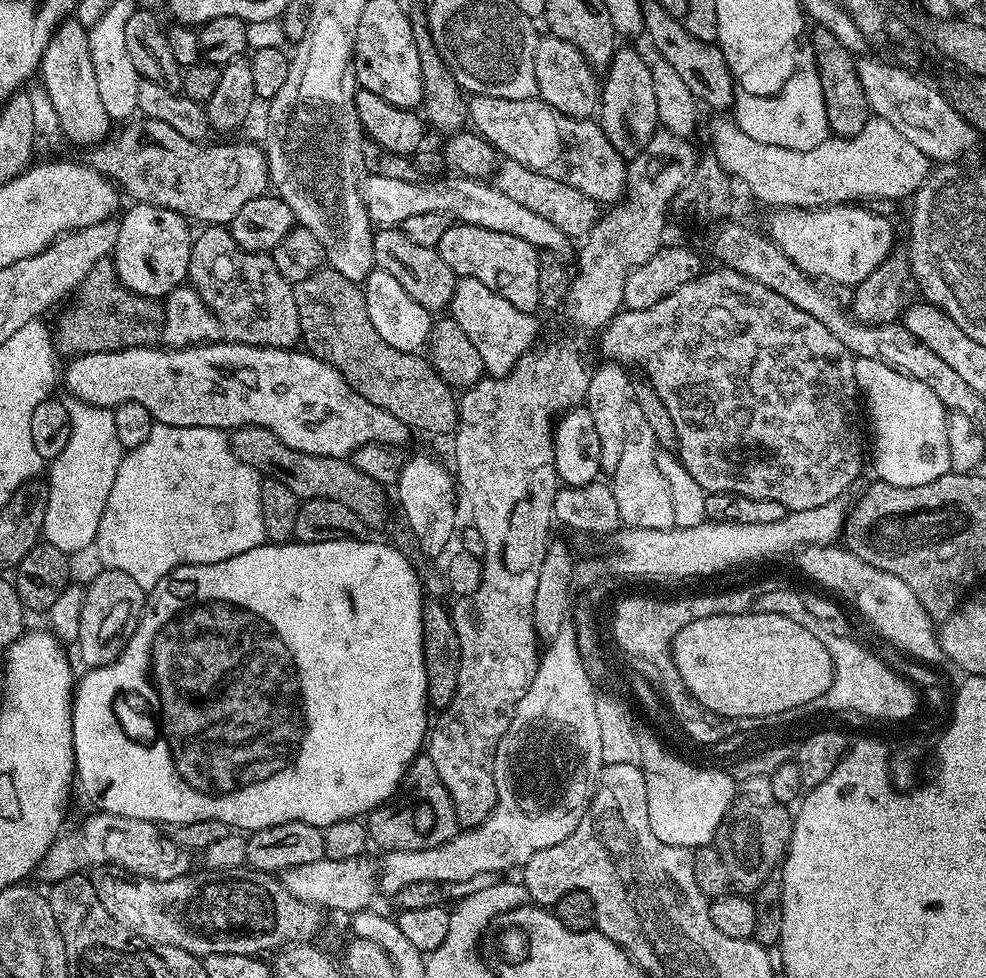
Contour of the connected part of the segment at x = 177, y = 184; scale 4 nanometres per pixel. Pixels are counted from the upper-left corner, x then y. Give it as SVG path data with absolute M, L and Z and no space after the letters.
M147 118L133 119L121 128L124 129L120 133L109 135L91 149L90 167L115 182L121 193L129 192L135 203L169 208L181 212L189 221L201 220L199 223L204 226L228 226L231 225L234 214L238 214L238 210L246 206L246 202L254 202L254 198L269 191L268 159L259 143L209 143L205 146L195 140L182 138L182 134L178 134L178 130L172 129L167 122Z

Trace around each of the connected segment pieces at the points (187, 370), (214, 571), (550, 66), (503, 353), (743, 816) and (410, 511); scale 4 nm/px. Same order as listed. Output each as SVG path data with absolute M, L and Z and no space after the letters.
M217 342L214 344L197 344L194 348L167 348L164 346L123 348L117 352L99 352L98 354L73 356L67 363L68 369L66 369L65 372L63 369L62 372L62 384L68 387L69 393L67 393L67 395L69 397L81 400L82 403L93 404L94 407L111 410L115 410L122 402L142 402L142 406L146 406L146 410L150 410L150 414L155 423L174 426L175 428L219 428L221 430L235 430L253 424L254 426L268 428L270 434L274 434L282 442L286 442L286 446L290 446L299 452L314 454L315 456L343 456L345 458L351 457L352 453L367 444L404 446L400 444L406 443L408 436L410 436L410 429L402 422L398 422L398 418L394 418L394 414L386 414L386 410L382 410L382 406L374 406L374 402L366 402L366 398L362 398L362 394L358 394L354 391L346 382L346 378L342 378L342 374L338 374L338 370L334 370L334 366L322 362L307 350L259 348L258 346L246 346L245 344Z
M353 538L350 540L327 540L317 544L301 544L289 542L286 544L273 544L265 542L259 544L254 550L246 550L246 554L238 554L234 558L226 558L222 562L213 564L183 564L174 571L162 577L147 593L144 601L144 612L140 615L138 626L134 634L128 638L128 644L124 647L124 653L112 664L101 668L93 668L85 671L84 677L79 677L74 688L72 701L72 749L76 759L75 779L78 788L88 795L88 800L99 811L118 814L126 818L142 818L150 820L154 824L167 826L170 824L189 824L190 822L202 822L203 820L217 820L226 822L229 829L243 830L251 834L260 828L278 826L286 822L306 822L323 830L334 822L354 820L363 817L372 811L391 801L395 797L404 773L407 772L413 760L421 755L426 744L426 737L430 732L430 705L428 703L428 683L426 682L426 662L424 661L424 631L422 630L422 610L426 593L420 589L420 576L416 568L396 549L388 544L379 544L373 538Z
M544 34L536 41L534 54L534 74L538 78L538 96L545 100L554 110L575 120L587 120L595 117L598 112L598 76L591 64L584 61L584 55L570 42L551 34Z
M461 276L457 279L454 298L450 305L450 319L458 322L458 326L462 326L462 331L469 336L470 342L474 342L474 347L477 348L484 363L485 373L489 376L505 376L527 352L532 351L537 343L536 335L540 332L540 324L535 320L536 318L533 313L518 310L518 306L506 302L506 298L502 298L502 294L490 290L490 286L478 282L478 278Z
M741 798L733 803L716 831L714 847L722 854L726 870L730 870L730 882L737 893L753 894L771 878L775 868L777 871L781 867L792 837L793 823L793 813L783 804L754 806Z
M420 452L414 456L409 455L404 461L402 474L399 475L394 491L398 494L402 512L421 552L430 558L442 555L457 531L458 488L451 469L447 469L430 454Z

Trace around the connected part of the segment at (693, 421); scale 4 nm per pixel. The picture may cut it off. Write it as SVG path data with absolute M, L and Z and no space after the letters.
M716 266L713 272L707 272L708 271L705 271L690 282L678 286L678 290L674 290L674 294L666 294L666 298L662 298L662 302L654 302L654 306L650 306L646 310L621 310L617 312L613 320L603 325L602 331L599 333L599 336L601 335L601 354L609 361L625 366L637 364L637 366L645 372L641 373L646 377L648 383L651 384L653 390L656 391L658 398L662 398L662 406L666 406L666 410L670 410L670 418L674 418L674 430L676 431L679 462L683 468L690 472L690 477L698 482L698 486L701 487L704 493L725 492L726 494L742 494L746 498L766 498L774 502L782 502L782 506L788 512L814 510L818 506L826 506L826 502L841 499L841 497L845 495L843 492L859 478L860 471L863 470L864 464L866 468L866 432L865 429L864 432L860 429L862 404L858 399L858 389L856 387L856 379L854 378L854 357L852 353L846 350L846 346L842 346L842 342L838 342L838 338L834 338L834 334L830 334L830 330L826 330L826 326L822 326L822 322L818 322L818 318L810 318L810 314L806 314L806 310L798 310L798 306L794 306L794 302L786 302L786 298L782 298L782 294L774 294L774 290L762 286L762 282L754 282L754 278L746 278L742 274L735 272L734 269L723 266Z

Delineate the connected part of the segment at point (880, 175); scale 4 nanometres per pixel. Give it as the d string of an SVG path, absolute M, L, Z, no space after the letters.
M872 116L858 134L829 138L805 152L754 142L754 138L736 125L735 119L716 120L712 124L710 150L729 176L739 183L741 180L754 199L769 204L772 210L815 210L849 202L877 200L907 201L915 197L930 175L928 156L918 150L914 142L906 142L906 138L902 138L902 134L898 134L898 130L894 130L894 126L881 116Z

